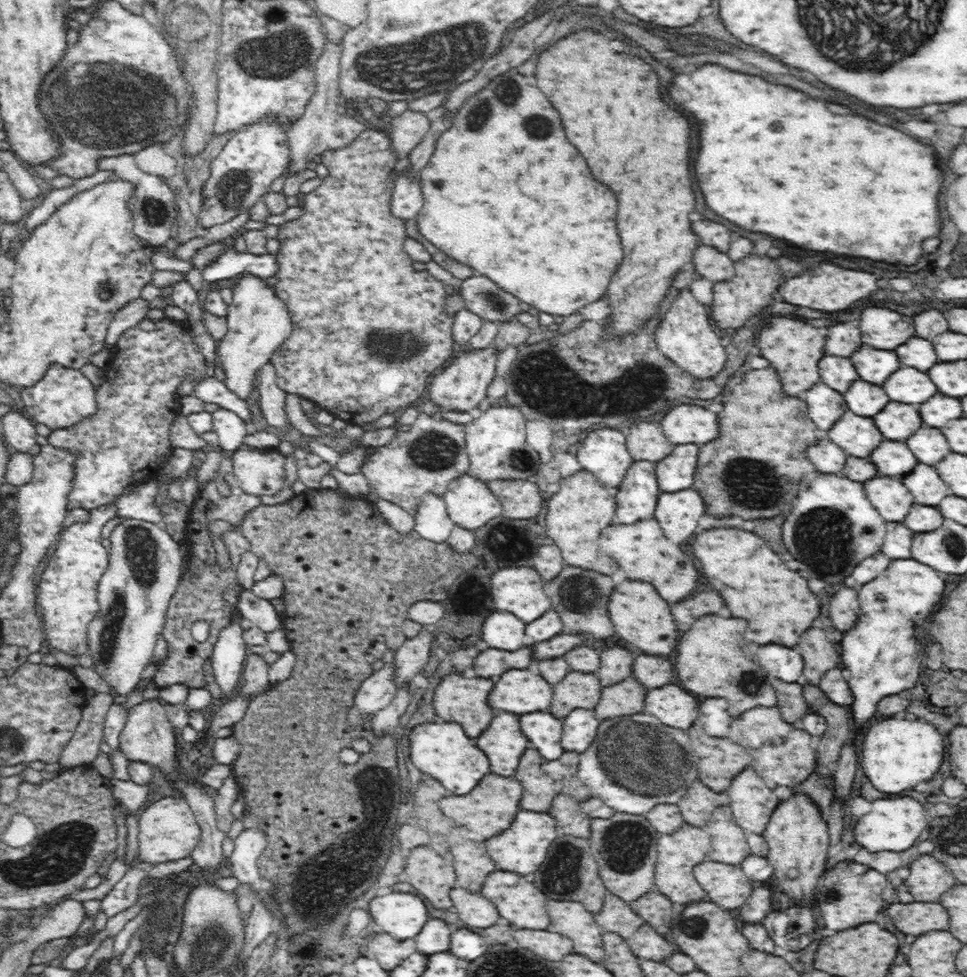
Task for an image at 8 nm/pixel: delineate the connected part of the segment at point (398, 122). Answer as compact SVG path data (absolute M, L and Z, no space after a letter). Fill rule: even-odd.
M410 110L392 118L388 137L398 160L407 158L411 150L422 142L430 125L424 114Z

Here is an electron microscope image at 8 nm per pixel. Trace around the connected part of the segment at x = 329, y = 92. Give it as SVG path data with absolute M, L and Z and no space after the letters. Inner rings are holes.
M328 42L321 58L317 61L317 90L305 109L304 115L293 122L288 131L290 141L290 160L287 174L298 174L306 169L306 164L316 156L330 149L339 149L353 141L362 131L366 131L363 120L352 119L341 113L343 98L339 90L339 64L343 47Z

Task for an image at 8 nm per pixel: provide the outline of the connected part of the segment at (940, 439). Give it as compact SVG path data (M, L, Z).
M922 426L905 443L908 444L909 449L918 458L919 463L933 467L951 451L948 439L938 428Z

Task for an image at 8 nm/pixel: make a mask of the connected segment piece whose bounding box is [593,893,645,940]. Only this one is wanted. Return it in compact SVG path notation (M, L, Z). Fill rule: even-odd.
M608 893L603 902L602 910L593 914L602 933L615 933L620 937L630 939L645 922L631 908L615 894Z

